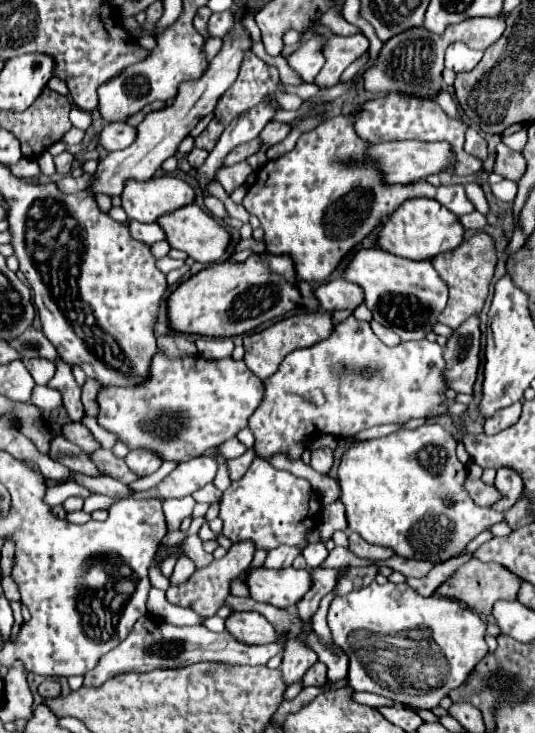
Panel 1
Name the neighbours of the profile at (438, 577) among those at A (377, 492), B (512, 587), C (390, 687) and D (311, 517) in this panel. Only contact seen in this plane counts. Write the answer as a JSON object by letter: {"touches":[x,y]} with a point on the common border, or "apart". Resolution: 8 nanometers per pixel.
{"A":{"touches":[447,560]},"B":{"touches":[451,574]},"C":{"touches":[418,592]},"D":"apart"}

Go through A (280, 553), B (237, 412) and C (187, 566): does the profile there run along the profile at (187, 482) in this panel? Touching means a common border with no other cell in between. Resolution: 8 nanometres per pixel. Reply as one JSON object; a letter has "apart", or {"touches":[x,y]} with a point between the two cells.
{"A":"apart","B":{"touches":[190,459]},"C":"apart"}

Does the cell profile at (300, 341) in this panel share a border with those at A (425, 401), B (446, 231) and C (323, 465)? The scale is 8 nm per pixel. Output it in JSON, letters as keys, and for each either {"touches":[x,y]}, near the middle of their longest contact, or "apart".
{"A":{"touches":[299,348]},"B":"apart","C":"apart"}

